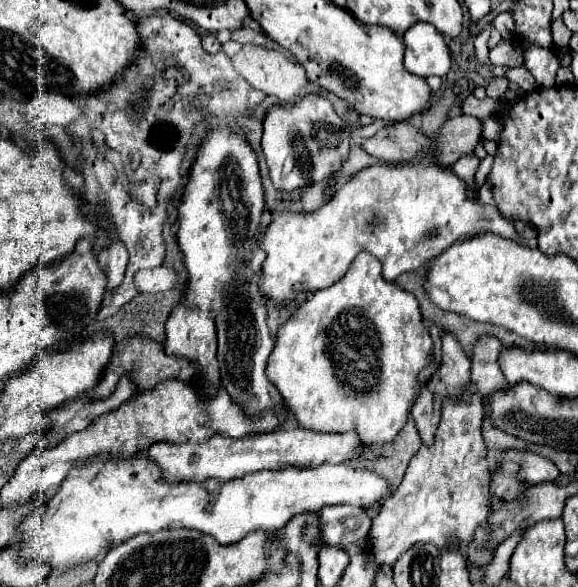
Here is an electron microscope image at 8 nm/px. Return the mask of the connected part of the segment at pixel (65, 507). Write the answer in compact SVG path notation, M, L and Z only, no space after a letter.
M133 455L129 459L111 459L111 461L101 461L101 459L91 459L89 465L85 467L75 467L69 477L63 481L61 489L51 497L49 501L49 509L43 517L37 517L37 515L29 515L27 521L21 523L21 533L19 533L19 547L21 547L21 553L19 557L27 563L27 561L45 561L49 563L51 567L59 569L59 571L67 571L67 569L73 569L75 565L83 565L91 559L101 559L109 549L111 545L119 545L127 539L131 539L133 535L139 535L139 533L153 533L153 531L161 531L161 529L197 529L197 531L203 531L207 535L211 535L217 543L221 545L229 545L229 543L237 543L239 539L243 539L247 533L251 531L257 531L257 529L263 529L263 531L277 531L281 529L293 515L297 513L307 513L307 511L321 511L323 507L327 505L359 505L359 507L371 507L373 503L379 503L381 499L387 499L389 495L393 495L393 487L391 483L377 475L375 471L369 471L369 469L355 469L355 467L349 467L349 465L321 465L321 467L315 467L315 469L301 469L297 471L295 467L289 467L289 469L281 469L281 471L257 471L257 473L251 473L251 475L245 475L241 479L233 479L233 481L217 481L217 479L207 479L203 483L197 483L197 481L191 481L191 483L177 483L177 485L171 485L171 483L165 483L161 479L161 473L157 471L157 467L153 467L153 463L149 465L147 463L147 457L143 455Z

